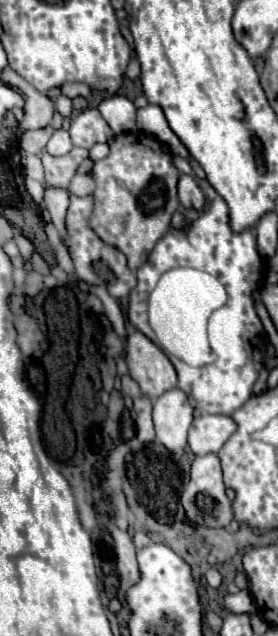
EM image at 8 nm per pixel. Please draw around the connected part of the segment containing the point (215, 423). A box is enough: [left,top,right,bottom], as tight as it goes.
[189,415,237,455]

